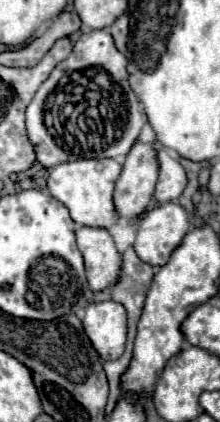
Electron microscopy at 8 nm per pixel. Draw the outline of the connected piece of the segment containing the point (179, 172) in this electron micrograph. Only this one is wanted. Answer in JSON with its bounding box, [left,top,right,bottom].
[153,148,187,204]

